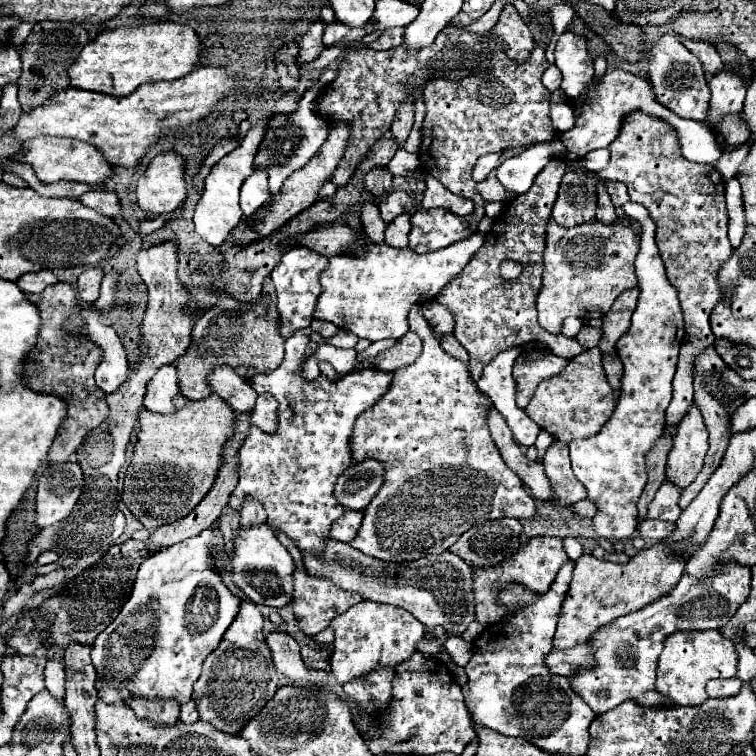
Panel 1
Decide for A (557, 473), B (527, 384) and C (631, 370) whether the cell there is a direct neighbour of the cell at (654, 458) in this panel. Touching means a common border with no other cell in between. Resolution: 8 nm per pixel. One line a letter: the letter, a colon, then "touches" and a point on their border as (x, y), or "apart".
A: apart
B: apart
C: touches (646, 473)

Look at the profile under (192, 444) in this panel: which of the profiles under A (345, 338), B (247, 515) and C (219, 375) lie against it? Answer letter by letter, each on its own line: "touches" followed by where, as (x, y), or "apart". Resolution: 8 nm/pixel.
A: apart
B: apart
C: touches (223, 400)

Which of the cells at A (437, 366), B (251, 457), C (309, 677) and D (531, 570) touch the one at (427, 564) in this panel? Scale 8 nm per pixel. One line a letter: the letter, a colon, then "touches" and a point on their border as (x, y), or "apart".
A: touches (393, 560)
B: touches (319, 552)
C: apart
D: touches (473, 593)

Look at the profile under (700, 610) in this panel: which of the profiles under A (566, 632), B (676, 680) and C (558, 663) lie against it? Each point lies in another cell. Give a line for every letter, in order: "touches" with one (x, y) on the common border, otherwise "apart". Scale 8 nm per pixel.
A: touches (636, 610)
B: touches (660, 653)
C: touches (587, 666)

